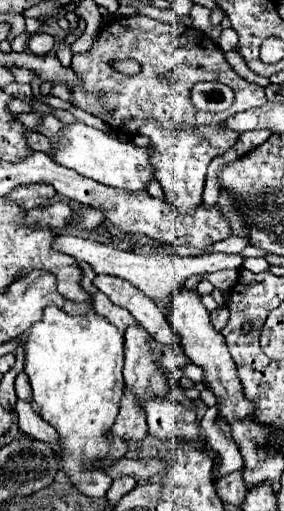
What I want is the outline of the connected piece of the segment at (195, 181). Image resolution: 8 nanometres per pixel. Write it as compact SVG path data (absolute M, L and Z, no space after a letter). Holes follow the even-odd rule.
M147 16L123 18L115 22L111 30L101 30L89 52L73 56L71 68L83 78L83 86L73 90L73 100L81 110L99 116L119 134L145 134L151 138L155 178L165 190L165 200L179 214L191 214L201 204L209 162L215 156L225 154L239 138L237 132L221 126L223 120L235 112L257 108L267 102L265 90L243 80L235 70L231 70L221 48L209 36L193 28L183 28L181 24L163 24ZM125 58L133 58L141 64L141 72L137 76L125 78L125 74L119 74L113 68L115 60ZM165 70L173 70L177 74L177 84L165 86L159 82L159 74ZM211 80L233 88L235 102L229 110L203 112L193 106L191 88L197 82Z

